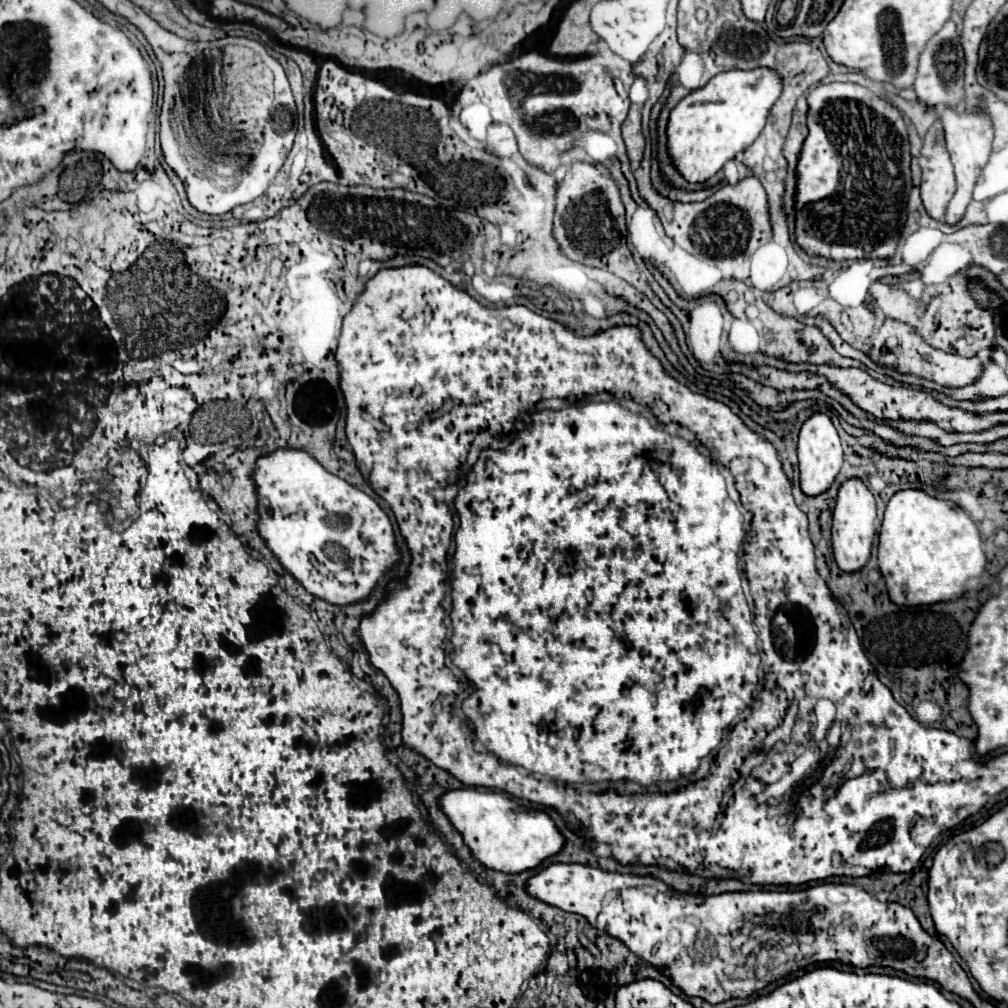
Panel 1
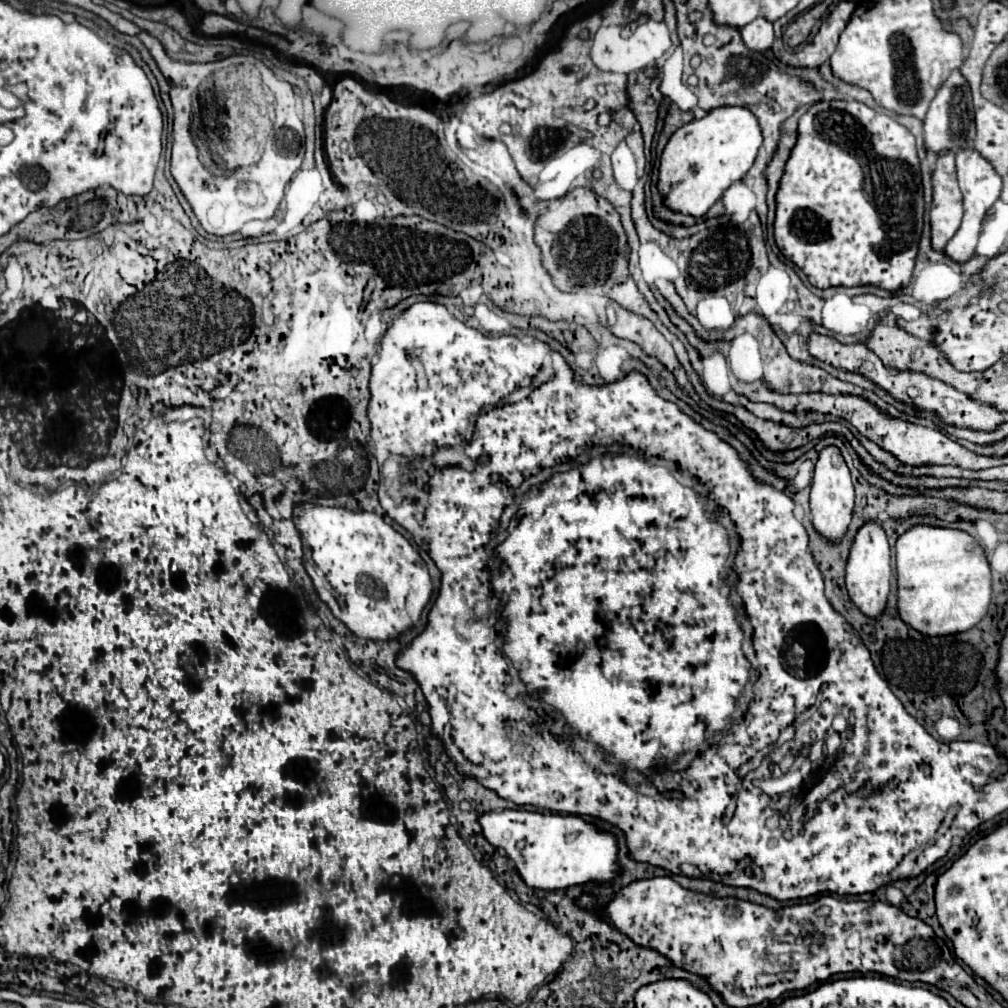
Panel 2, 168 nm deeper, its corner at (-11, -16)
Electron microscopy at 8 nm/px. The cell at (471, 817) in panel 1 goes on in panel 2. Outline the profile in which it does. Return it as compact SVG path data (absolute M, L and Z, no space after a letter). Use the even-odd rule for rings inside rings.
M492 810L478 816L484 838L502 848L506 858L514 862L516 872L530 888L560 890L584 882L610 882L616 872L616 838L608 832L598 832L580 816L538 814L524 810Z

